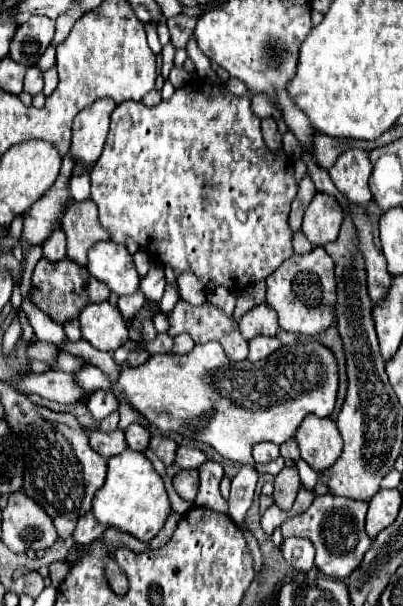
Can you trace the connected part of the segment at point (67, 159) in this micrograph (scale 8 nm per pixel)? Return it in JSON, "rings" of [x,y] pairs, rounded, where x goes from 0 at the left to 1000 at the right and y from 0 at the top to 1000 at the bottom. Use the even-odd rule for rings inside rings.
{"rings":[[[169,249],[154,259],[154,276],[149,276],[149,289],[134,299],[134,305],[104,318],[60,351],[60,368],[55,368],[55,391],[50,391],[50,404],[104,404],[119,388],[129,384],[134,368],[144,365],[144,358],[169,345],[169,338],[179,335],[179,322],[169,312],[169,299],[179,292],[179,279],[184,279],[184,259]]]}

